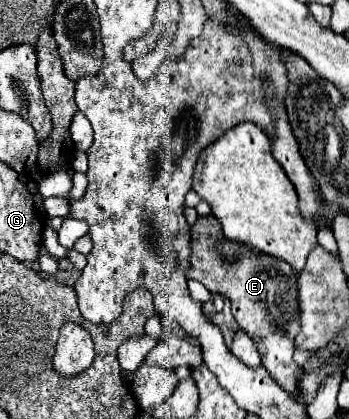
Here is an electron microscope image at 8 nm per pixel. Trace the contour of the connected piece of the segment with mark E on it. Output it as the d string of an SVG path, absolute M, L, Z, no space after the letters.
M213 215L199 217L191 227L191 267L187 269L187 279L203 283L209 293L219 293L231 301L233 315L239 327L253 339L257 351L261 353L261 365L267 373L281 385L291 397L299 397L299 373L301 367L293 361L293 339L299 329L299 309L297 309L297 277L293 269L275 257L261 255L245 249L241 259L233 265L221 261L215 251L215 243L221 237L221 225Z

